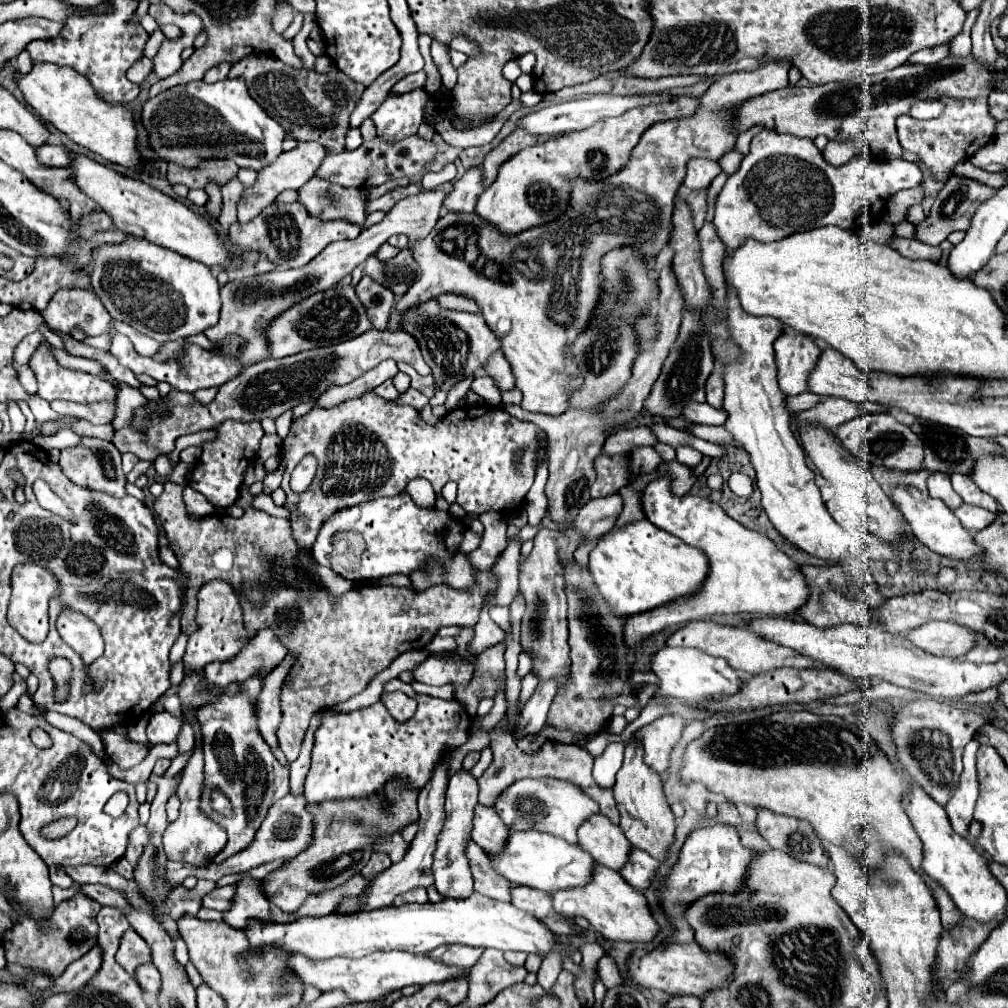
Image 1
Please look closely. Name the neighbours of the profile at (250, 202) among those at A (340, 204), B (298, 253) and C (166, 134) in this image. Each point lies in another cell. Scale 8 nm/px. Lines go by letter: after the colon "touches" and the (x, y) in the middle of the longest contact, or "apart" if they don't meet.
A: touches (305, 182)
B: touches (255, 217)
C: touches (270, 163)

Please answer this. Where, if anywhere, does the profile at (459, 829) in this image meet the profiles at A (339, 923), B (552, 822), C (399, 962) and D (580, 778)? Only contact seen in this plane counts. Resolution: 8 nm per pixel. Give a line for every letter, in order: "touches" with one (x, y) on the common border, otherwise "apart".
A: touches (459, 898)
B: apart
C: apart
D: touches (478, 791)

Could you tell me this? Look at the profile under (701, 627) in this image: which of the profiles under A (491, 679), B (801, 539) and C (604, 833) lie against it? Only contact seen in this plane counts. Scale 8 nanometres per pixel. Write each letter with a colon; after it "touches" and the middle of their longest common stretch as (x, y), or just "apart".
A: apart
B: apart
C: apart

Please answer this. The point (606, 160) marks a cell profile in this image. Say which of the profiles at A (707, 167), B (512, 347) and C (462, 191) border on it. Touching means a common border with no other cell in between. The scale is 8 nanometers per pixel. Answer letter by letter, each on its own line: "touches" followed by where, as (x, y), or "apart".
A: apart
B: touches (586, 179)
C: touches (479, 197)

